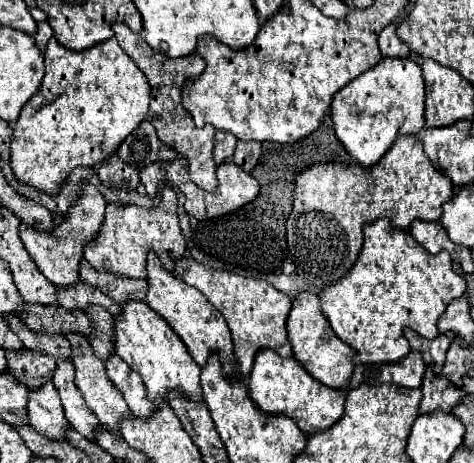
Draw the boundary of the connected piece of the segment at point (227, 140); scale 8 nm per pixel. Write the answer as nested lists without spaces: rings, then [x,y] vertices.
[[[217,131],[215,133],[215,151],[213,151],[213,159],[215,163],[223,163],[223,161],[229,161],[233,157],[233,151],[235,151],[235,143],[237,143],[237,137],[233,133],[223,133],[223,131]]]

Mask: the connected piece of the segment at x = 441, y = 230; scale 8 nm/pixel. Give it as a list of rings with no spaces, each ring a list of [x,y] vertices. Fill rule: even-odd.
[[[413,221],[411,223],[411,235],[431,253],[439,253],[439,251],[453,251],[457,245],[449,239],[445,227],[435,221],[435,223],[425,223],[425,221]]]

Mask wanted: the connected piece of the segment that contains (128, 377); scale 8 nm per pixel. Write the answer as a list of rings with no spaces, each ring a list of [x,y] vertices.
[[[109,355],[105,359],[105,369],[111,383],[123,393],[129,409],[137,417],[143,417],[143,419],[149,417],[153,409],[151,409],[151,401],[147,399],[147,389],[143,389],[143,379],[117,355]]]

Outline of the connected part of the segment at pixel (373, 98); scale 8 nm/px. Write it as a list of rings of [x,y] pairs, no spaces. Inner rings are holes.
[[[383,57],[373,69],[361,73],[339,89],[331,103],[333,129],[347,153],[363,167],[375,165],[395,143],[399,133],[415,135],[425,127],[425,83],[421,67],[409,57]]]

